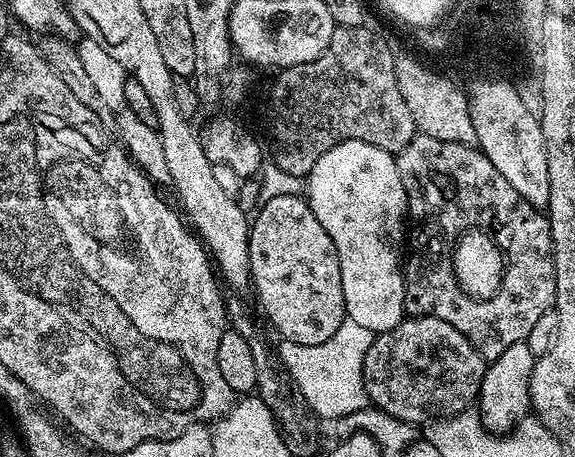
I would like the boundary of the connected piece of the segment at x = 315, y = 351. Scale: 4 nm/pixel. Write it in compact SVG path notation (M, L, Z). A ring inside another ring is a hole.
M346 317L341 328L337 328L337 332L329 336L329 340L316 346L302 346L296 342L280 341L277 358L281 366L283 361L283 366L291 373L300 396L307 401L306 409L316 419L336 420L369 406L363 383L363 369L365 352L369 352L374 342L375 333L372 330Z

